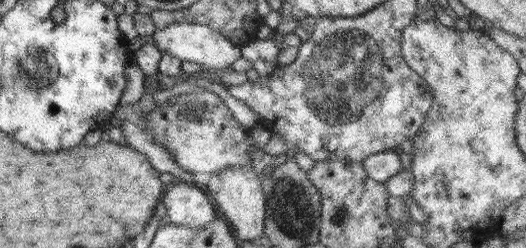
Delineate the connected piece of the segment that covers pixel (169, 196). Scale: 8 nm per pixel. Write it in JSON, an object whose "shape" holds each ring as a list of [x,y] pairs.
{"shape":[[[174,181],[165,188],[162,203],[166,207],[166,220],[190,229],[205,228],[219,215],[215,204],[200,185]]]}

